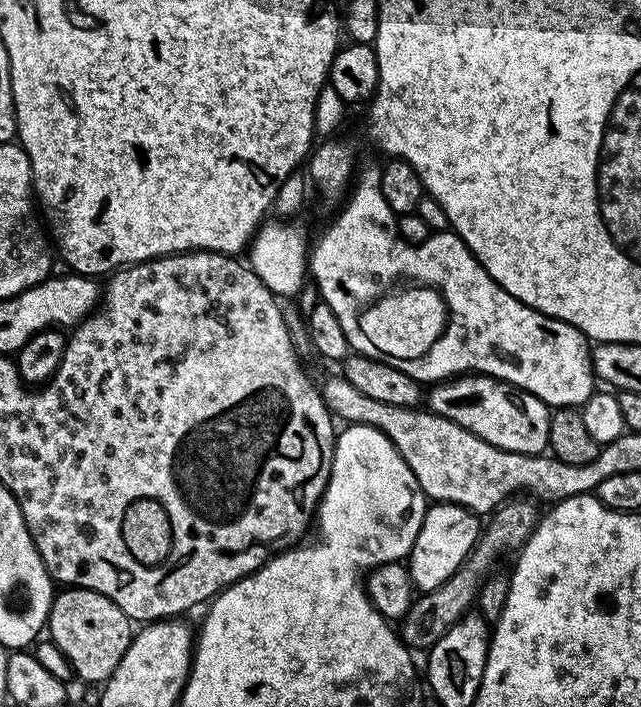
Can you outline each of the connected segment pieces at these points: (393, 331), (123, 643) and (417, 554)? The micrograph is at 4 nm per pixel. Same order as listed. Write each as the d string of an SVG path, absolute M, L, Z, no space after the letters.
M374 166L374 168L366 169L365 172L361 174L360 181L358 180L359 176L355 181L354 187L351 189L350 195L343 201L343 204L345 203L344 209L342 209L341 212L329 222L328 229L326 229L325 232L317 238L317 240L315 237L314 243L310 248L311 279L315 281L317 290L320 292L320 299L322 303L324 303L326 306L330 306L330 310L334 310L334 315L338 318L338 322L342 326L342 331L345 332L346 338L348 339L349 349L351 349L353 353L362 356L369 356L378 362L386 362L390 366L394 366L394 370L402 370L402 374L406 374L410 378L414 378L415 380L419 380L421 382L427 382L427 380L432 380L431 382L443 382L445 380L450 380L458 376L472 373L482 376L493 376L495 380L504 380L507 384L513 384L515 388L521 388L524 392L534 394L539 400L541 400L543 404L547 404L549 409L552 410L557 408L579 409L582 405L584 405L584 403L586 403L587 400L591 398L593 392L597 391L598 381L594 373L592 373L592 354L590 351L590 341L587 336L584 336L581 332L579 332L576 327L573 326L573 324L567 324L558 318L550 318L546 314L542 314L538 310L534 310L530 306L526 306L518 298L514 298L514 294L510 294L505 288L502 287L502 285L500 285L498 282L494 282L494 278L490 278L488 271L486 271L485 268L483 268L482 265L477 262L476 255L473 254L473 252L470 251L470 249L467 248L466 245L462 243L462 241L460 241L459 236L457 236L455 232L451 230L447 232L437 232L435 234L429 235L429 238L426 242L422 242L421 244L407 244L407 242L405 242L403 238L400 237L399 232L396 230L396 221L398 219L396 213L390 210L390 206L386 206L386 198L382 198L382 190L380 189L380 168Z
M68 586L53 595L46 632L58 646L58 650L62 650L62 654L66 654L75 679L77 681L79 679L85 680L88 684L100 686L112 677L114 670L118 670L118 662L122 662L122 658L132 641L134 622L110 598L106 598L89 588Z
M433 503L428 511L424 513L424 521L418 530L418 538L414 538L412 551L406 557L406 567L413 585L421 593L426 593L438 586L442 586L442 582L446 582L446 578L450 578L462 566L462 562L468 557L469 552L476 544L481 531L481 517L473 512L471 508L463 508L457 504Z

